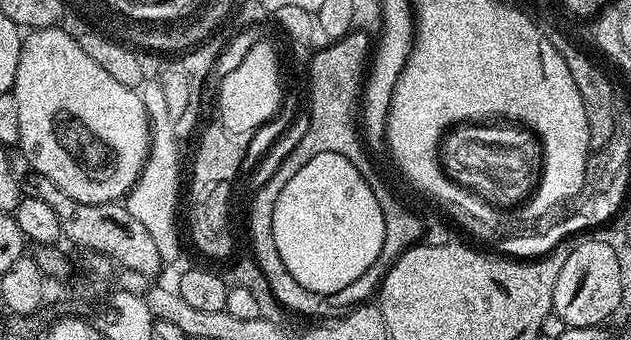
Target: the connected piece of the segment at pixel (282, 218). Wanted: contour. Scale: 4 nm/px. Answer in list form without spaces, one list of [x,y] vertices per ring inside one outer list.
[[[321,152],[281,188],[273,208],[273,238],[297,284],[330,296],[353,284],[381,256],[385,216],[373,190],[351,161],[337,152]]]

